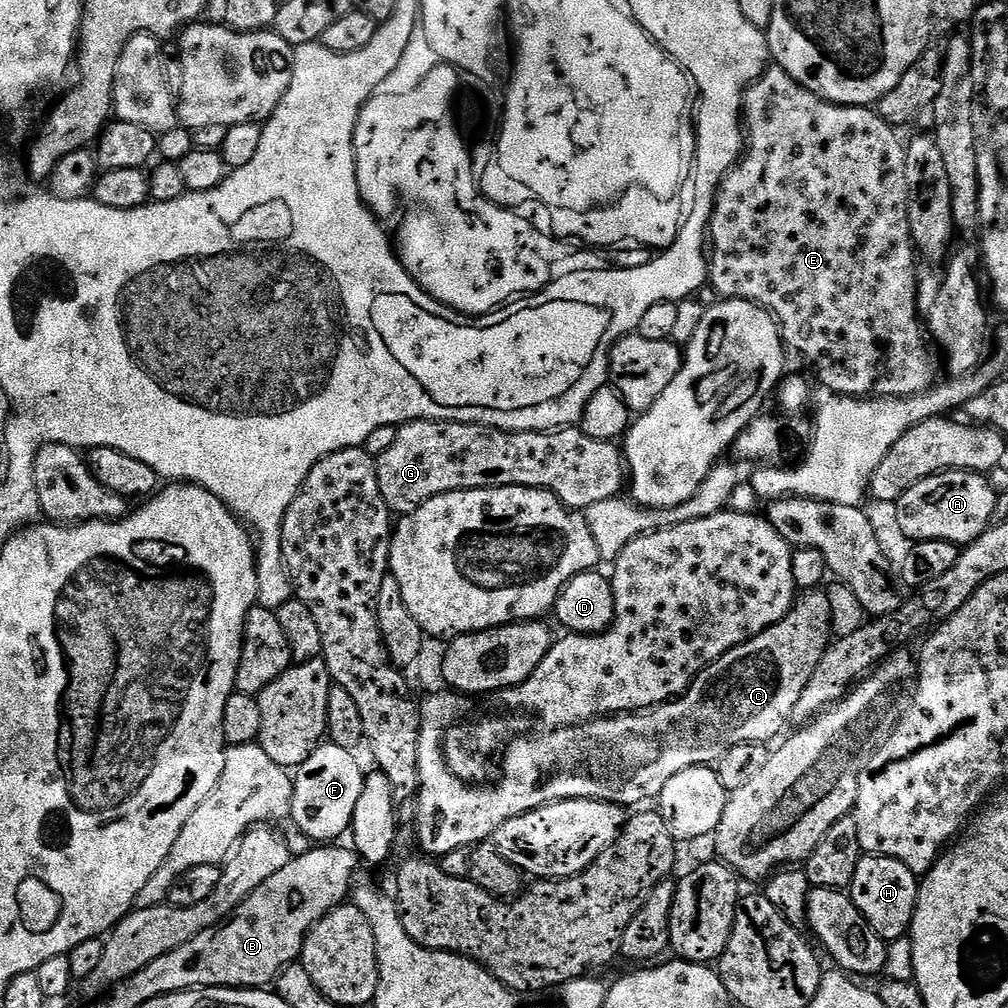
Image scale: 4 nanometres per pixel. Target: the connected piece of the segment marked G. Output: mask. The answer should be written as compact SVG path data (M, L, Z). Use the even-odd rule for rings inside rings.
M410 420L407 424L399 425L396 428L394 442L382 454L375 457L376 481L378 490L386 502L386 506L396 514L407 514L413 512L419 504L425 504L430 498L441 496L447 492L465 492L475 488L509 488L510 485L522 486L523 488L540 488L544 492L557 497L561 504L569 510L583 510L594 506L594 502L606 502L617 495L616 487L620 484L620 472L622 476L622 464L620 452L615 443L598 438L590 438L579 427L569 426L551 432L503 432L500 428L487 428L481 424L458 424L451 420Z

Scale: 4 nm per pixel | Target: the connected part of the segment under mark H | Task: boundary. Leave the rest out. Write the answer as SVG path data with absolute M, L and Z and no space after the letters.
M861 855L850 885L854 906L885 942L903 940L909 935L919 893L917 876L902 862L885 856Z

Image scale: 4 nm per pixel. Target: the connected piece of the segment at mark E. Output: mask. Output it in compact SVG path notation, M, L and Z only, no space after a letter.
M775 66L765 67L764 70L745 88L742 95L742 151L738 159L719 177L720 189L716 192L716 201L712 204L712 217L708 220L708 252L706 248L706 280L717 292L717 297L725 300L749 300L750 303L756 304L759 308L772 316L776 322L776 327L780 329L780 339L784 341L785 349L797 352L810 367L816 371L816 376L820 379L820 384L824 388L829 388L829 393L838 396L855 396L857 398L871 398L874 396L914 396L919 392L926 392L929 388L937 383L942 364L932 353L933 345L926 335L925 325L922 323L922 313L916 305L916 270L918 267L918 253L916 245L912 242L910 234L910 222L908 221L908 187L906 186L906 158L904 150L905 141L899 140L897 129L891 124L885 122L880 116L879 111L873 110L868 106L853 106L851 104L831 104L828 100L823 100L821 96L814 95L810 90L806 90L790 74L786 74L780 68Z

